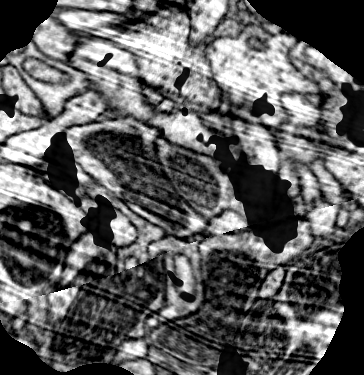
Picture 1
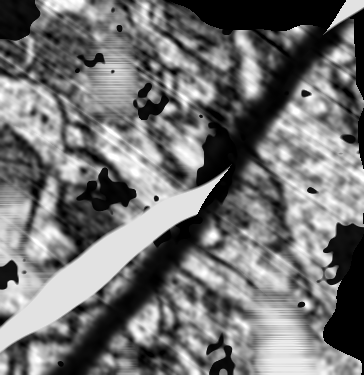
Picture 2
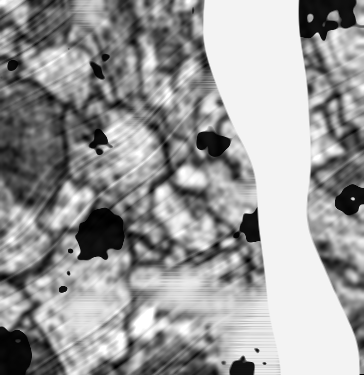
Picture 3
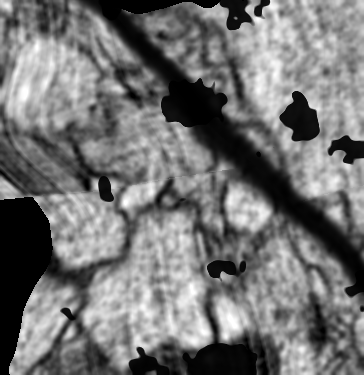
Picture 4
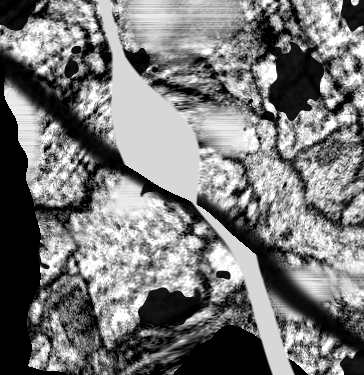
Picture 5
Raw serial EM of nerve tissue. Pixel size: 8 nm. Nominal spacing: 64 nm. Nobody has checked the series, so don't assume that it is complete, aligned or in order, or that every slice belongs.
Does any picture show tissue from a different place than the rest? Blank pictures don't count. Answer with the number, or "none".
1

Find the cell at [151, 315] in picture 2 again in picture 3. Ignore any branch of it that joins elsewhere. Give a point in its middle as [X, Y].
[189, 223]

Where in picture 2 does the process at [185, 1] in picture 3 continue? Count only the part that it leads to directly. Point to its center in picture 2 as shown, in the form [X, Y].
[199, 93]

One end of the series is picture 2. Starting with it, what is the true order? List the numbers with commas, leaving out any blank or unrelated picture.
2, 4, 5, 3

